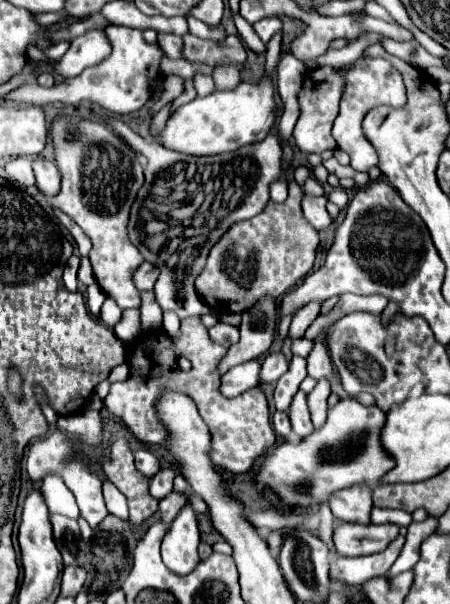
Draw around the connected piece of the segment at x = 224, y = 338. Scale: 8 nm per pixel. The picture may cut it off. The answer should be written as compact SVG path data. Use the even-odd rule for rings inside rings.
M218 322L218 324L212 326L208 332L210 332L212 340L216 340L218 344L222 344L222 346L226 346L226 348L230 348L232 344L238 342L238 328L228 326L228 324L224 324L224 322Z

